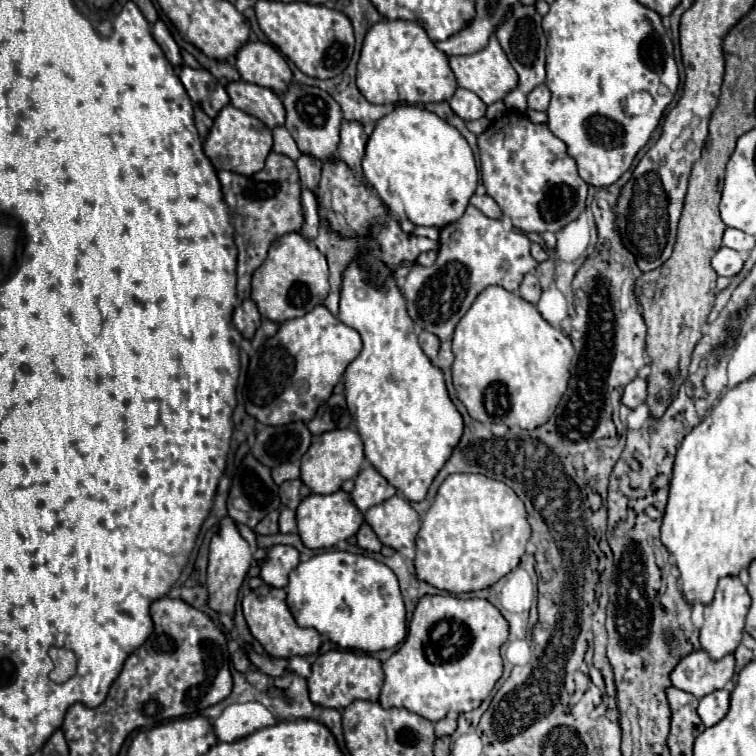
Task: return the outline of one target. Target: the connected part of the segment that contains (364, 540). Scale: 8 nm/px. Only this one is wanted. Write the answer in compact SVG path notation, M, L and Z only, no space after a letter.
M362 523L362 527L360 527L356 537L358 537L358 545L362 549L368 549L368 551L380 551L382 549L380 539L376 537L376 533L372 531L372 527L368 523Z

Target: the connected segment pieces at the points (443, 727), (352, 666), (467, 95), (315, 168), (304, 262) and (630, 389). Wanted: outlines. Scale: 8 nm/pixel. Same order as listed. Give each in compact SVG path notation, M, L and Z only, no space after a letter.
M444 717L440 721L436 721L436 737L444 737L444 735L452 735L456 731L456 719Z
M334 649L324 655L318 655L318 659L312 663L312 675L308 677L308 691L314 703L342 711L356 699L378 701L382 683L384 683L382 663L376 657L368 653Z
M458 87L456 93L450 97L450 107L452 107L452 111L454 111L458 117L462 117L464 121L480 119L480 117L484 117L484 113L486 113L484 101L482 101L476 93L472 93L472 91L468 91L468 89L462 89L462 87Z
M302 153L298 159L296 159L296 167L300 171L300 181L304 187L308 189L316 189L318 187L318 181L320 181L320 169L322 169L322 161L312 157L312 155L306 155Z
M288 233L272 241L268 257L252 275L252 301L258 305L260 315L274 323L306 315L316 305L324 303L328 291L330 285L326 257L300 233Z
M634 379L632 383L628 383L624 387L624 395L622 395L622 403L630 409L636 409L638 405L642 405L646 401L646 381L644 379Z

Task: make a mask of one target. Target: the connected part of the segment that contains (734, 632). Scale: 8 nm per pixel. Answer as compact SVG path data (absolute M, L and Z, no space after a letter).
M728 575L728 577L720 579L712 603L708 603L704 609L704 625L700 629L700 645L710 657L714 657L714 659L724 657L738 647L738 643L742 639L748 607L750 607L750 595L748 595L744 583L740 581L740 577Z

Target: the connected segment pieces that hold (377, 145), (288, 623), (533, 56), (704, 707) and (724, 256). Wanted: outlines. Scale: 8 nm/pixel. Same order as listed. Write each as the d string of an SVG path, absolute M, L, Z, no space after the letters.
M398 105L376 123L366 143L362 169L394 217L424 227L446 227L460 219L478 185L478 169L468 141L436 113L416 105Z
M262 585L254 591L250 591L242 599L242 611L246 617L246 623L250 627L250 633L262 643L268 655L272 657L290 657L290 655L312 655L320 649L320 635L316 629L304 629L298 627L294 621L288 605L286 605L286 591Z
M516 5L512 15L506 19L506 23L500 25L498 31L496 31L496 37L498 37L500 45L502 45L502 49L506 51L512 67L516 69L516 73L520 77L518 87L504 97L504 105L508 109L516 109L520 113L526 113L526 97L528 97L528 93L536 85L544 83L544 79L546 79L546 69L544 69L544 63L546 63L546 35L542 33L540 23L542 23L542 15L536 11L534 5Z
M718 689L700 699L698 715L706 727L712 727L720 719L724 719L724 715L728 713L728 707L730 707L730 693L726 689Z
M720 247L712 259L714 271L718 275L724 275L724 277L738 275L742 271L742 265L744 265L744 255L738 251L732 251L728 247Z

